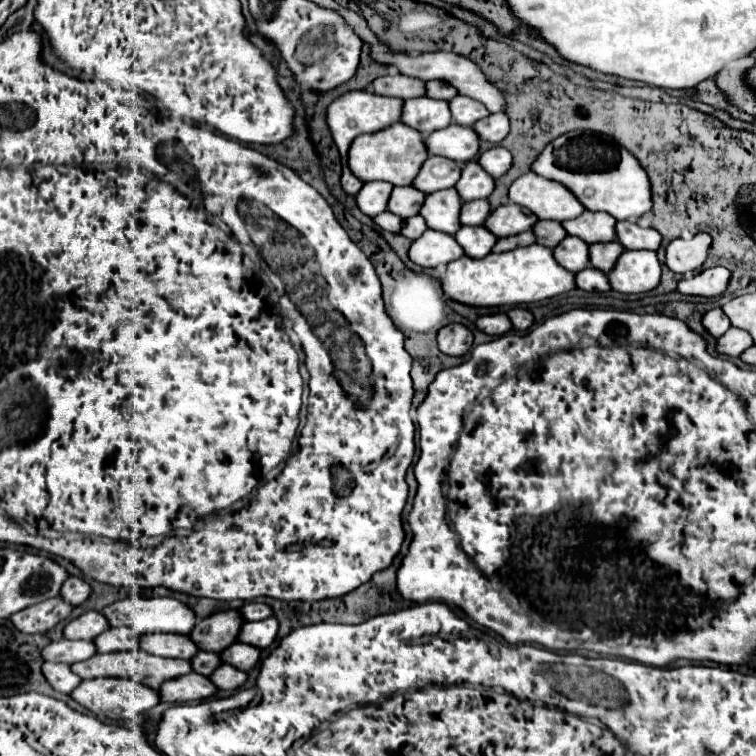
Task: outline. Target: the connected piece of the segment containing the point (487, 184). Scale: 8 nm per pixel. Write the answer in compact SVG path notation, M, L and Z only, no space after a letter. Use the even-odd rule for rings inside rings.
M471 160L463 166L461 178L455 184L455 190L459 192L463 202L469 202L479 198L489 198L489 194L493 192L493 186L495 186L495 180L475 160Z

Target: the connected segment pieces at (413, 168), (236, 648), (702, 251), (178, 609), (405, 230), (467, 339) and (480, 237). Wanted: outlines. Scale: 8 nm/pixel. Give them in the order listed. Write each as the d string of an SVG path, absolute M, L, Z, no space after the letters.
M397 122L385 130L357 136L349 148L347 164L353 170L353 174L357 178L361 178L363 182L383 180L393 186L409 186L415 180L415 176L419 174L427 156L429 154L427 154L421 134L417 130L405 126L403 122Z
M235 642L233 646L229 646L227 650L223 650L219 654L221 662L223 664L231 664L235 666L237 670L243 670L243 672L249 672L257 662L259 662L259 650L249 646L249 644L241 644L241 642Z
M697 234L691 240L673 240L667 246L667 256L665 262L669 266L669 270L673 272L689 272L689 270L697 270L703 266L707 254L709 254L709 246L711 246L711 236L709 234Z
M131 594L125 600L117 600L101 610L109 622L111 628L115 626L129 626L139 636L153 634L153 632L171 632L171 634L189 634L195 626L195 614L189 610L183 602L175 598L141 598L137 594Z
M413 216L413 218L405 220L405 224L401 228L401 234L413 242L413 240L417 240L425 232L425 228L427 228L425 220L421 216Z
M447 324L437 334L439 350L447 356L463 356L473 344L473 334L463 324Z
M461 226L455 240L463 248L465 256L471 258L485 258L497 242L497 238L489 230L483 230L483 226Z

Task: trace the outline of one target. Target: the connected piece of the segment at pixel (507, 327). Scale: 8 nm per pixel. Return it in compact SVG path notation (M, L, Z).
M487 314L487 316L481 316L477 322L475 322L477 330L489 334L489 336L501 336L501 334L507 334L513 330L507 314Z

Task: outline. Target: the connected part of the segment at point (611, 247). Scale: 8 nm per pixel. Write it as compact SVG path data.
M607 242L607 244L591 244L589 246L589 262L593 268L601 272L609 272L619 256L623 254L623 246L619 242Z

